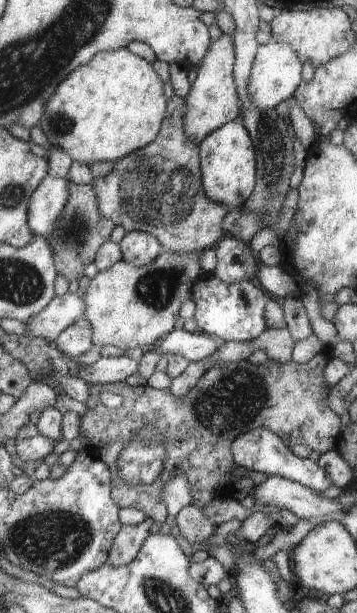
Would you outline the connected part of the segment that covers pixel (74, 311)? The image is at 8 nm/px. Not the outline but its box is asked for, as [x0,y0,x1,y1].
[27,291,85,341]

